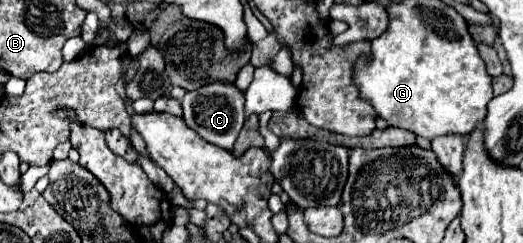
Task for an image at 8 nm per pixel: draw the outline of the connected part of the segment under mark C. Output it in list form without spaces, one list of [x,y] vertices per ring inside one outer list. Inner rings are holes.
[[[207,84],[197,92],[185,94],[185,98],[181,100],[183,120],[191,130],[195,130],[209,144],[215,144],[225,150],[233,150],[233,144],[245,122],[243,102],[245,102],[245,94],[239,92],[235,84]]]

